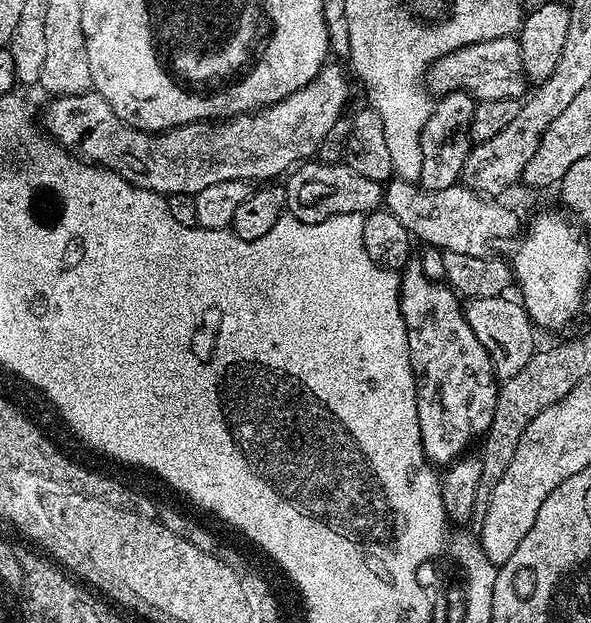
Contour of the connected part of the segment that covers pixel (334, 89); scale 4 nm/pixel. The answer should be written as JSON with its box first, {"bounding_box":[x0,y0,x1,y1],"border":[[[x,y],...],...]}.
{"bounding_box":[42,64,349,195],"border":[[[325,64],[309,85],[294,91],[294,95],[286,95],[286,99],[278,103],[266,105],[263,109],[250,113],[238,113],[235,117],[176,125],[173,129],[166,129],[162,133],[147,133],[130,127],[122,119],[118,119],[118,115],[114,115],[110,103],[106,103],[106,99],[102,99],[95,91],[69,97],[52,97],[49,105],[44,109],[42,125],[47,136],[80,160],[102,165],[122,175],[132,185],[161,195],[170,193],[194,195],[202,191],[202,187],[210,187],[214,183],[226,181],[256,183],[261,179],[276,179],[279,178],[276,177],[279,173],[287,174],[297,163],[315,158],[319,145],[329,134],[330,127],[333,127],[339,117],[346,113],[344,104],[348,101],[349,74],[347,72],[344,74],[338,66],[332,64]]]}

